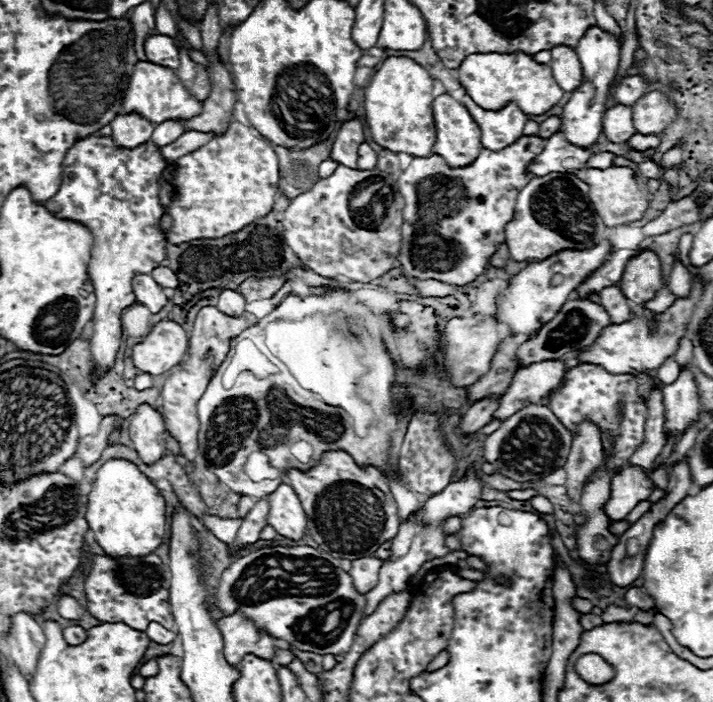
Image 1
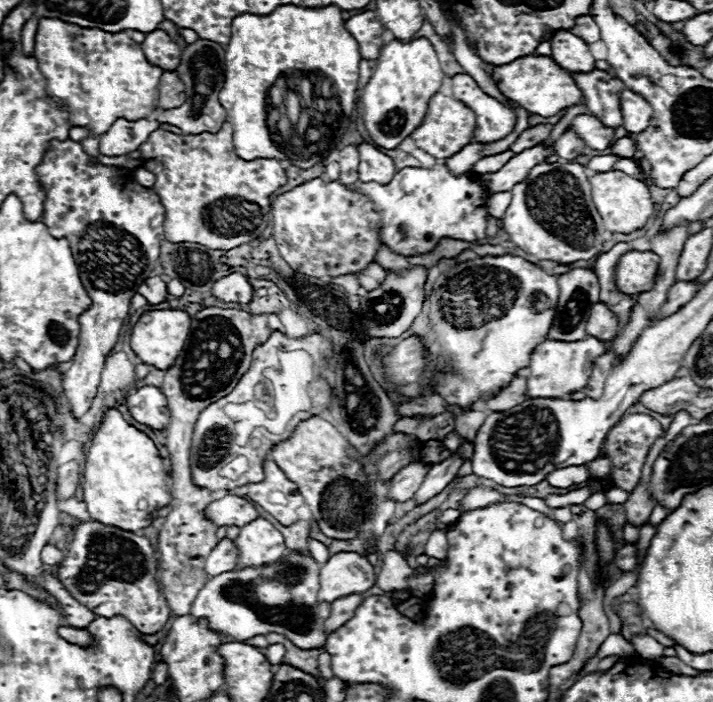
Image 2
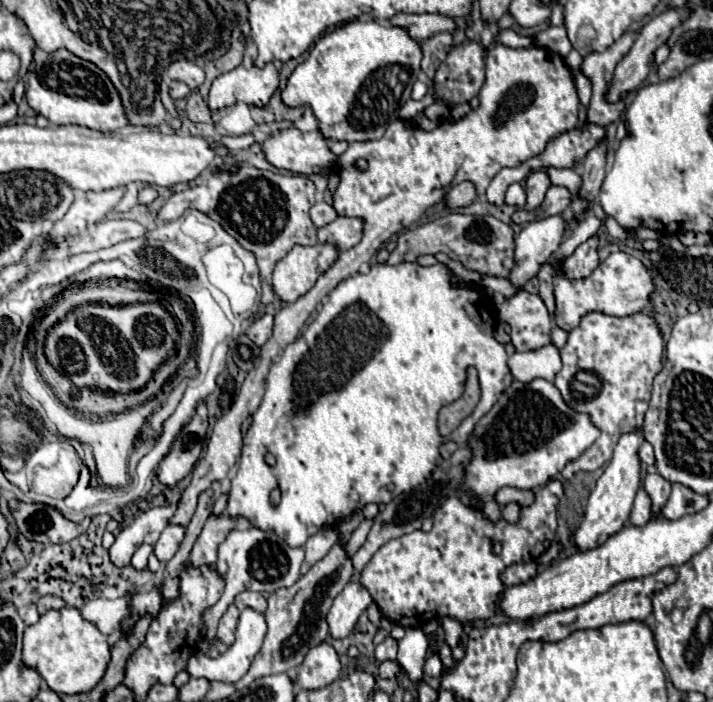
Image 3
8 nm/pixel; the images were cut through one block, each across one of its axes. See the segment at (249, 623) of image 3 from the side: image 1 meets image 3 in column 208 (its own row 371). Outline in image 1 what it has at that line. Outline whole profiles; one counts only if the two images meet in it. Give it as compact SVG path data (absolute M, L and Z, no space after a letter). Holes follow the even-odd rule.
M668 356L668 358L662 362L662 366L656 370L656 378L662 380L664 384L672 384L672 382L678 378L678 374L680 374L680 366L678 366L678 362L674 360L674 356Z

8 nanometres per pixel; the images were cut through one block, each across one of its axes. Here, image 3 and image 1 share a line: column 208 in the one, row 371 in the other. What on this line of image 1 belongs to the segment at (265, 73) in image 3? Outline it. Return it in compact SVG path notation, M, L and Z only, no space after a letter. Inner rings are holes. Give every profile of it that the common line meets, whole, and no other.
M86 136L68 150L62 166L60 190L44 206L56 218L84 224L94 238L88 274L94 286L96 306L92 320L84 329L92 362L104 374L114 366L120 350L122 310L136 302L132 278L136 272L150 274L166 256L168 242L160 230L164 206L158 198L158 182L168 162L152 142L126 150L116 148L110 136Z

